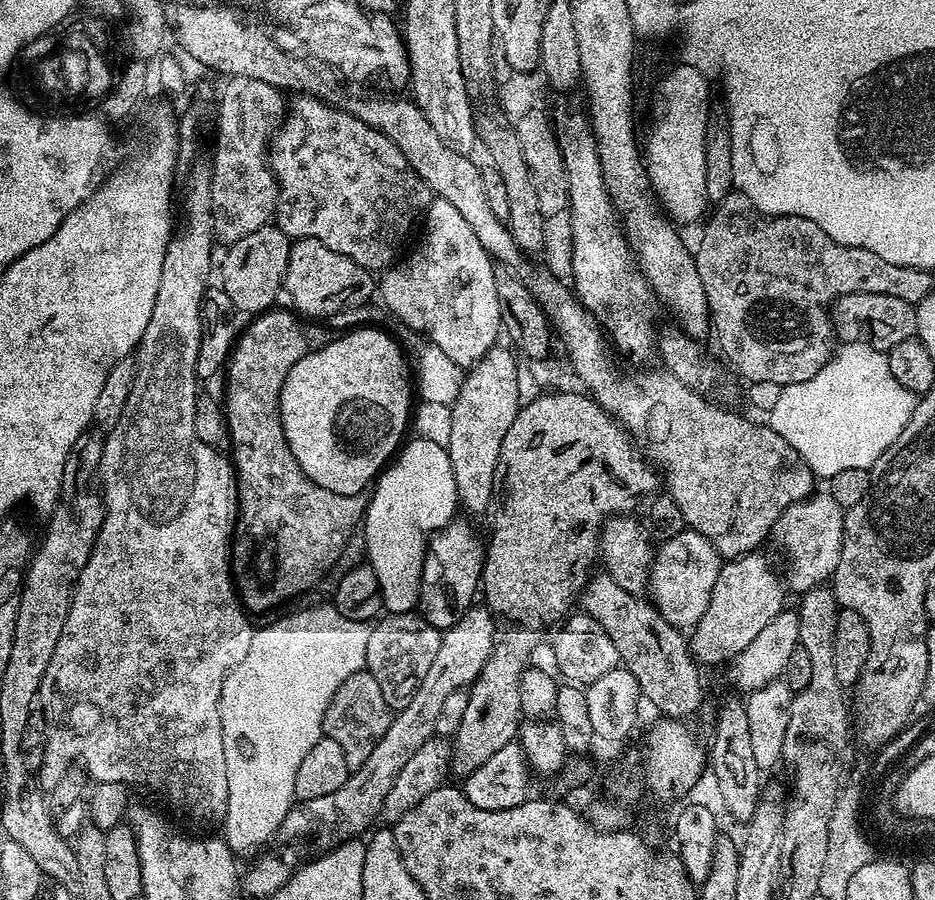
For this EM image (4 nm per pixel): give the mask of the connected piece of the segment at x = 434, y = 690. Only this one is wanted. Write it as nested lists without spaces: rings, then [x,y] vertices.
[[[473,606],[464,611],[462,618],[458,618],[454,626],[443,629],[438,654],[434,654],[434,662],[430,662],[426,678],[422,678],[418,690],[408,699],[406,707],[393,715],[390,730],[382,734],[382,742],[374,746],[370,758],[366,758],[366,762],[362,762],[362,766],[355,769],[348,780],[342,782],[338,790],[334,790],[334,794],[293,804],[279,831],[281,837],[288,839],[285,841],[296,842],[292,840],[304,840],[307,836],[313,836],[321,844],[321,849],[328,850],[346,840],[359,837],[363,828],[373,827],[372,819],[383,813],[386,794],[390,794],[390,786],[394,786],[394,778],[398,778],[402,766],[421,749],[423,743],[436,736],[438,713],[442,711],[447,696],[454,694],[454,690],[471,686],[486,666],[498,639],[495,623],[497,621],[487,607]]]

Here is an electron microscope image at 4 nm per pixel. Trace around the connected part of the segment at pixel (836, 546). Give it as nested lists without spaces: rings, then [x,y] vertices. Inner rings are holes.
[[[826,490],[813,491],[811,496],[782,510],[782,514],[774,522],[770,536],[773,541],[776,539],[777,546],[788,559],[786,584],[791,591],[793,588],[796,594],[803,594],[831,581],[838,566],[838,558],[842,554],[844,514],[845,509],[840,508]]]

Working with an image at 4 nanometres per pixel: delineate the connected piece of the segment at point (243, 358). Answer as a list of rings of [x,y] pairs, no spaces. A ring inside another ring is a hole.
[[[269,310],[259,313],[253,319],[256,321],[245,332],[243,329],[237,335],[232,346],[232,354],[229,356],[226,365],[228,385],[225,386],[224,398],[222,397],[224,416],[228,424],[230,463],[236,473],[236,495],[238,497],[238,515],[234,521],[234,531],[230,536],[230,567],[232,569],[232,579],[236,586],[236,595],[239,596],[240,603],[244,605],[245,609],[252,614],[279,609],[279,604],[283,600],[284,602],[291,601],[292,597],[315,589],[320,584],[319,580],[322,579],[323,581],[325,579],[326,573],[332,567],[332,564],[338,560],[353,532],[361,527],[364,514],[368,511],[370,499],[367,491],[359,492],[353,496],[343,496],[342,494],[334,494],[334,490],[325,490],[323,486],[318,486],[318,482],[306,478],[302,466],[298,466],[294,454],[290,454],[290,446],[286,442],[286,434],[282,430],[282,422],[280,421],[280,391],[282,390],[282,382],[286,382],[286,374],[290,374],[290,366],[294,366],[294,362],[298,362],[298,358],[302,358],[308,348],[303,338],[301,321],[296,321],[295,318],[297,319],[297,317],[291,311],[288,311],[289,313],[276,311]]]

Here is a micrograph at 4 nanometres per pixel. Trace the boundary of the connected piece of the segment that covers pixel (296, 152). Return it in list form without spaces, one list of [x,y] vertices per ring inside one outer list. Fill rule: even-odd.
[[[297,95],[269,143],[268,164],[280,188],[274,223],[290,238],[314,238],[322,246],[330,246],[330,250],[338,250],[338,254],[358,262],[367,272],[383,273],[401,255],[404,239],[427,213],[434,199],[432,191],[386,134],[374,130],[374,126],[366,126],[366,122],[354,118],[343,107],[323,104],[318,97]]]

